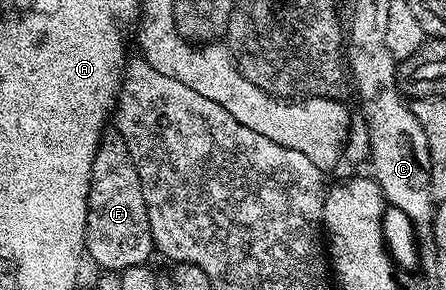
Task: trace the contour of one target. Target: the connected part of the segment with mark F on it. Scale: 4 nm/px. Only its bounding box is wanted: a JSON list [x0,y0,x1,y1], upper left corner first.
[85,129,155,273]

